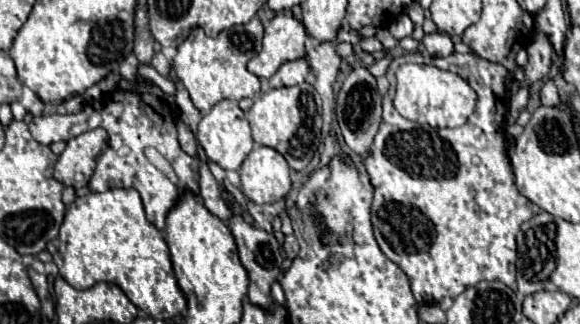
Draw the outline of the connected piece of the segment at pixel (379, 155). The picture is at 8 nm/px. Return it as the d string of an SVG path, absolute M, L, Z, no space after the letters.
M411 53L395 57L391 61L387 69L387 79L391 87L389 93L383 97L383 121L371 145L371 153L365 159L371 185L375 189L371 221L375 235L377 231L383 235L377 237L379 247L385 253L385 257L397 263L401 271L409 277L411 291L417 303L439 303L443 297L455 299L467 287L473 287L479 281L501 281L507 287L513 287L515 291L515 235L521 229L521 223L529 221L533 215L539 213L539 207L523 195L519 195L513 181L509 156L505 151L505 139L499 127L503 115L507 113L507 103L503 99L503 83L508 76L508 70L502 65L489 63L475 55L453 53L449 57L433 57L431 65L457 73L475 89L477 107L463 127L431 129L401 117L393 107L395 71L403 63L423 63L423 57L419 53Z

